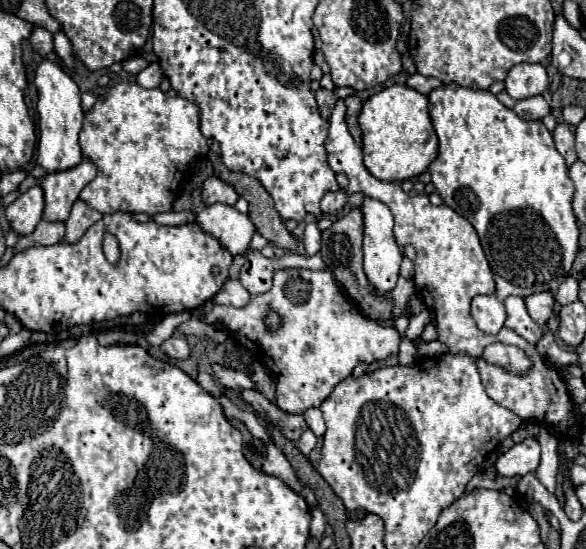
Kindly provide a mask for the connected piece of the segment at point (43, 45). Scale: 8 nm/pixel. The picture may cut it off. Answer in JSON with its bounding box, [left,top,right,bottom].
[30,27,54,57]

